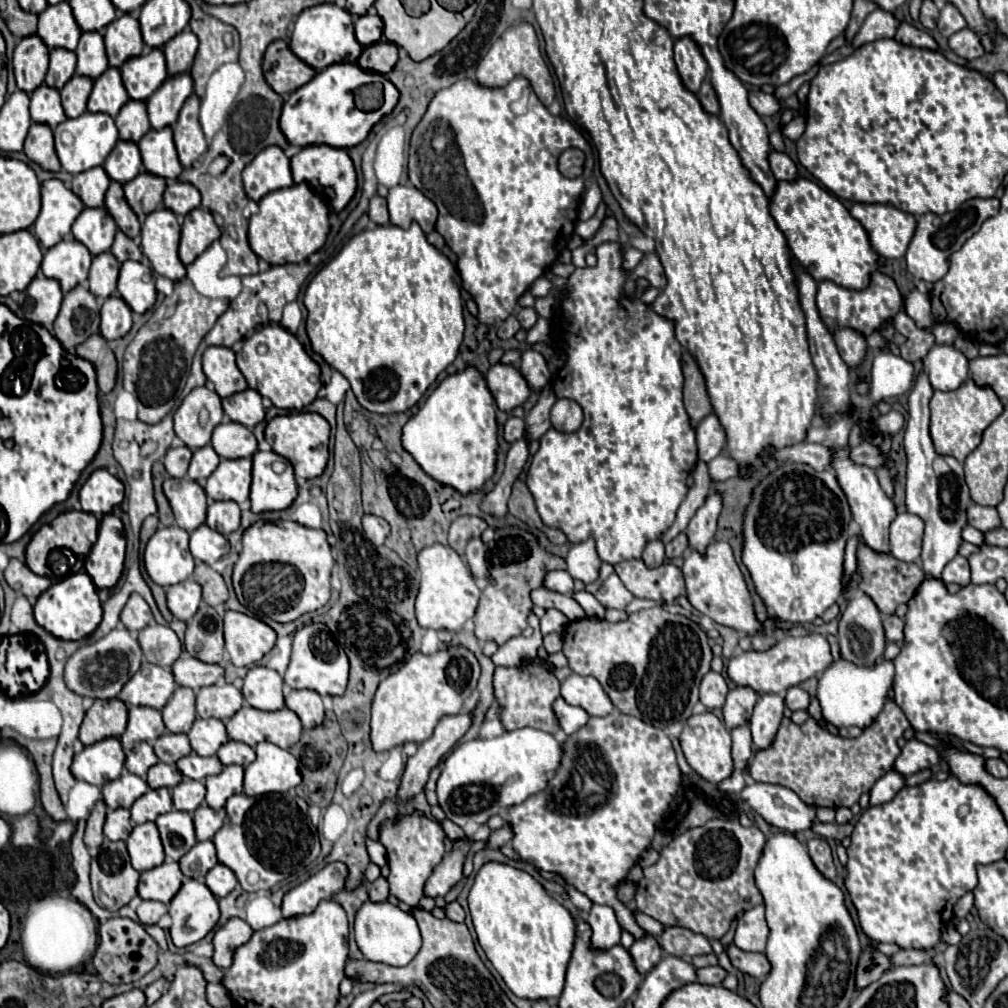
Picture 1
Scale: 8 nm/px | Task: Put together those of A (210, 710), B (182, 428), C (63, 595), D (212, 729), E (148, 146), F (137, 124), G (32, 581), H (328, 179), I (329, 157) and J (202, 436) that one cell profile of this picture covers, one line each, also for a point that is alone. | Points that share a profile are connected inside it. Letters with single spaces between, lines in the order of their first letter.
A
B J
C
D
E
F
G
H I

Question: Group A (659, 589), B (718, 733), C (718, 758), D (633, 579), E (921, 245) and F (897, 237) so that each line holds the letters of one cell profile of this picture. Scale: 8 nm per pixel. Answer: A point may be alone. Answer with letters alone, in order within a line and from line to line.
A D
B C
E
F

